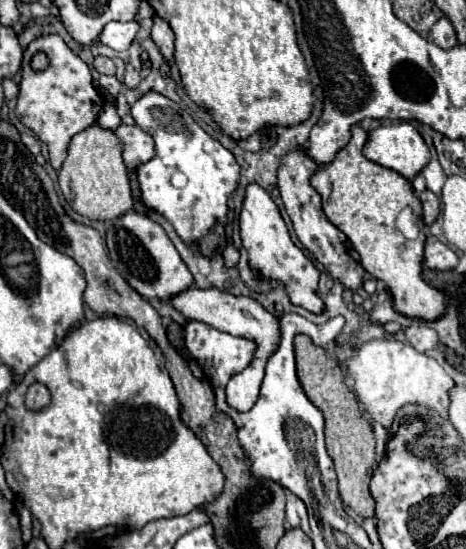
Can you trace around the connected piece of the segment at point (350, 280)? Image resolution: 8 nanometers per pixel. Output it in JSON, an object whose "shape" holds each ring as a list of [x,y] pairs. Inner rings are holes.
{"shape":[[[301,146],[287,152],[281,158],[281,164],[277,170],[277,188],[281,194],[283,206],[291,218],[293,230],[299,242],[303,244],[303,248],[307,248],[317,258],[317,262],[329,270],[329,274],[335,280],[339,280],[343,286],[355,292],[357,288],[363,286],[363,266],[359,262],[359,254],[349,242],[349,238],[325,216],[321,208],[321,196],[317,194],[317,190],[313,190],[313,186],[309,186],[309,178],[313,176],[313,170],[317,170],[317,164],[313,158],[307,156],[307,150]]]}

